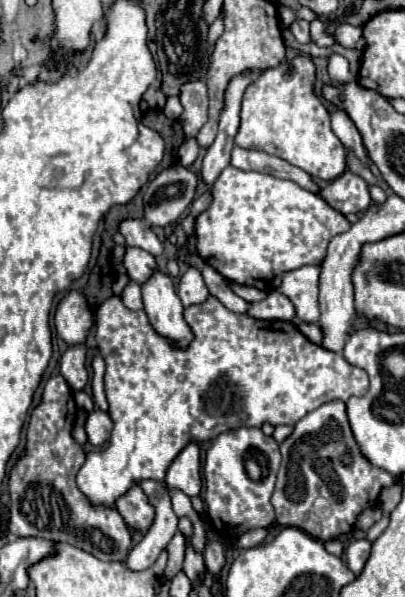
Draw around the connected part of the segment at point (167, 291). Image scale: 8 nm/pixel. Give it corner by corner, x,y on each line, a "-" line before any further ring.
155,270
141,284
141,292
151,326
161,336
173,338
179,342
181,348
185,348
193,338
193,334
183,320
183,304
175,294
171,278
161,270

